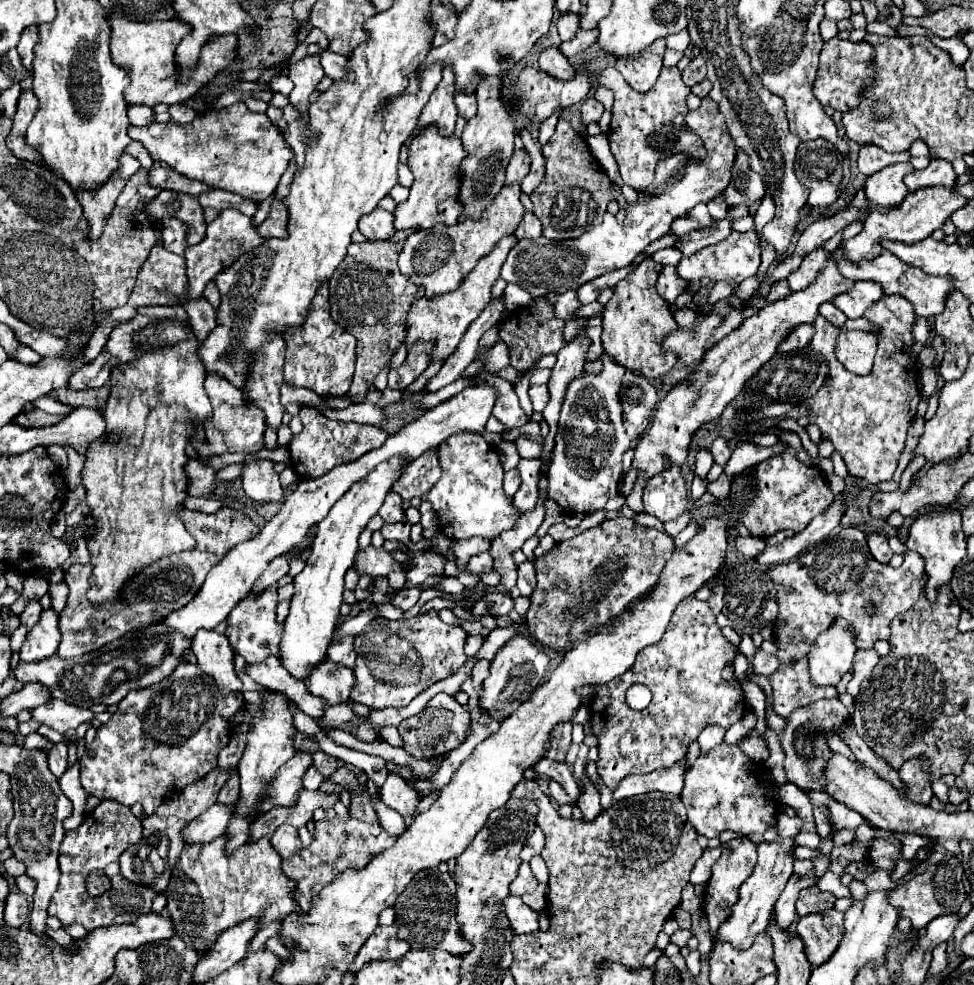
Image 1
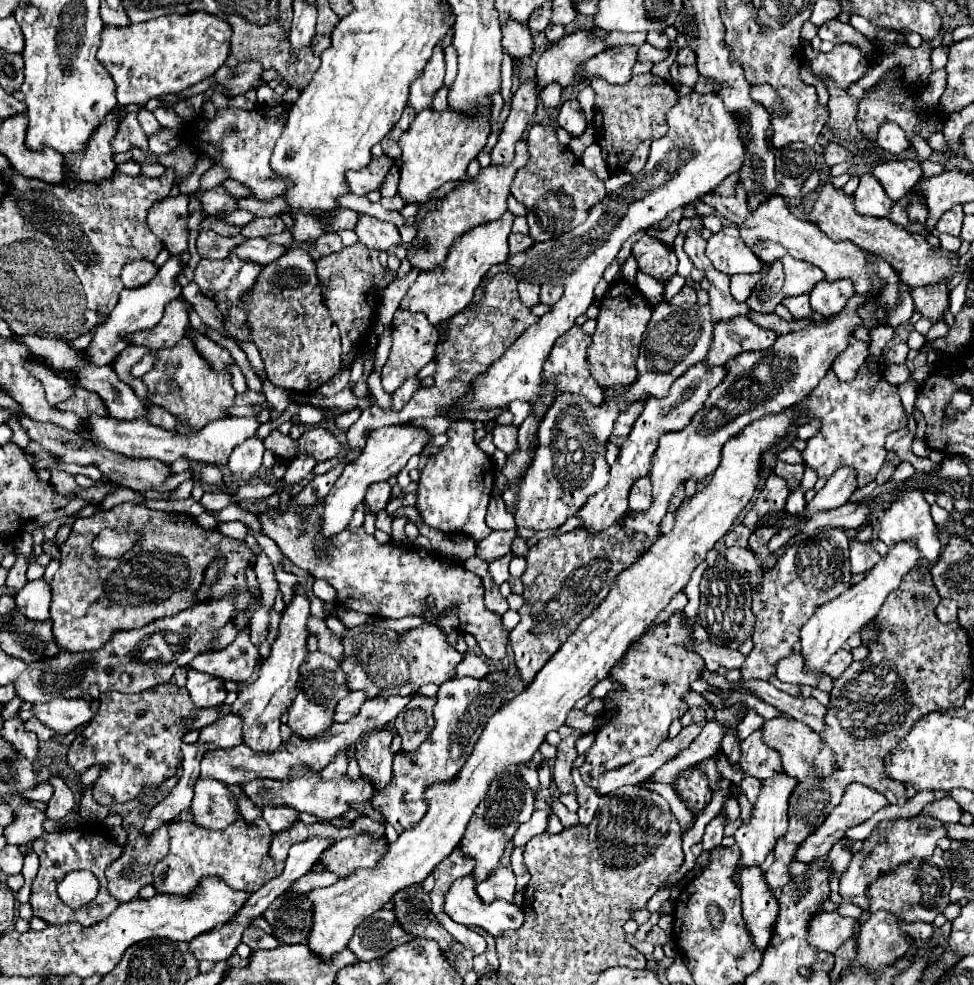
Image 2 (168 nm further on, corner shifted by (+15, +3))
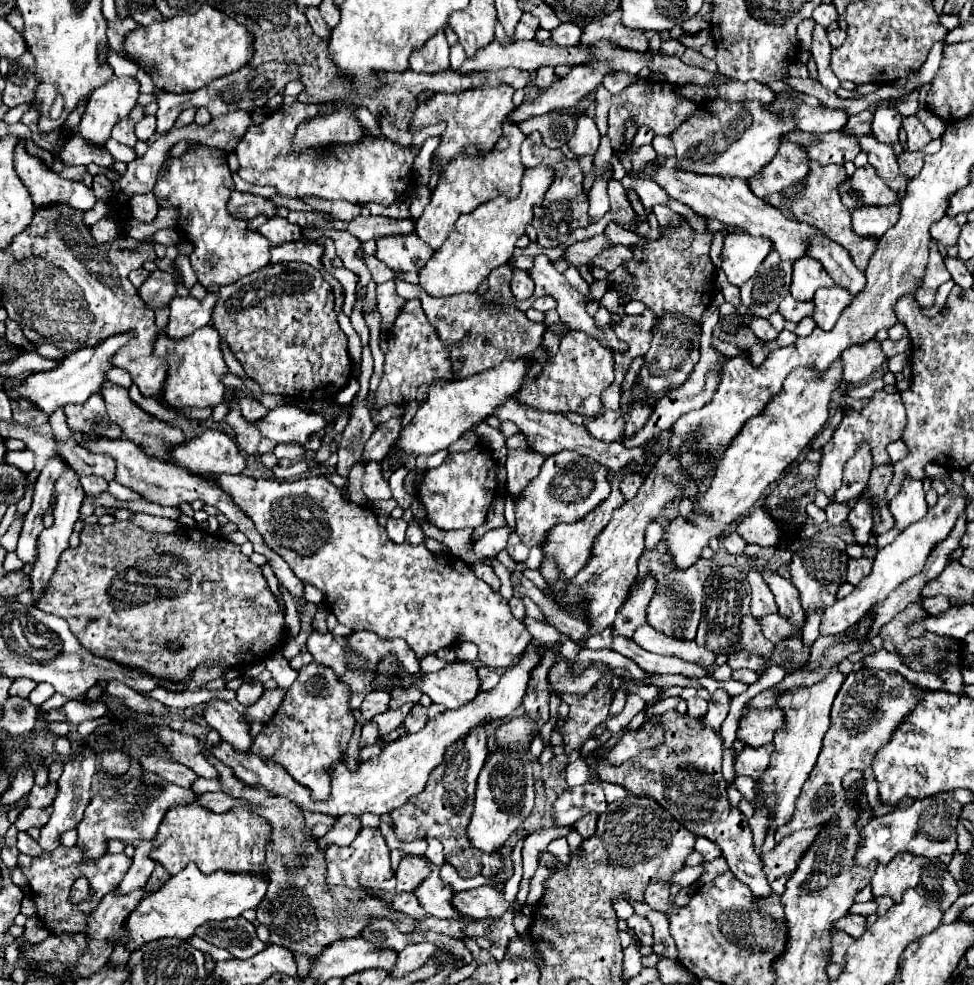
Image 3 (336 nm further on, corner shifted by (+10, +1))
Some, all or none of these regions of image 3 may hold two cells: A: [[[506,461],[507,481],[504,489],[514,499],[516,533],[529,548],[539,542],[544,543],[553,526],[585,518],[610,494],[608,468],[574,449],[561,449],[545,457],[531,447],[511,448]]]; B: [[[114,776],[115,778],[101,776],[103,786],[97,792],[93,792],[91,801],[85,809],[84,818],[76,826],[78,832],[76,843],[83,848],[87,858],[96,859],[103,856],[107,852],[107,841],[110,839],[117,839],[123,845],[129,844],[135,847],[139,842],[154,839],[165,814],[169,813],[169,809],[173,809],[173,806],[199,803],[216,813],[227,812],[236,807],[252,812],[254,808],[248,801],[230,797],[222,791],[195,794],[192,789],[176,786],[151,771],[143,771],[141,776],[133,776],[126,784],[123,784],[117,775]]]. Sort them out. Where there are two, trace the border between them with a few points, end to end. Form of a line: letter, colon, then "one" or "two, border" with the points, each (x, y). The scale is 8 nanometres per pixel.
A: two, border (546, 457), (542, 461), (539, 471), (518, 496), (513, 498)
B: one

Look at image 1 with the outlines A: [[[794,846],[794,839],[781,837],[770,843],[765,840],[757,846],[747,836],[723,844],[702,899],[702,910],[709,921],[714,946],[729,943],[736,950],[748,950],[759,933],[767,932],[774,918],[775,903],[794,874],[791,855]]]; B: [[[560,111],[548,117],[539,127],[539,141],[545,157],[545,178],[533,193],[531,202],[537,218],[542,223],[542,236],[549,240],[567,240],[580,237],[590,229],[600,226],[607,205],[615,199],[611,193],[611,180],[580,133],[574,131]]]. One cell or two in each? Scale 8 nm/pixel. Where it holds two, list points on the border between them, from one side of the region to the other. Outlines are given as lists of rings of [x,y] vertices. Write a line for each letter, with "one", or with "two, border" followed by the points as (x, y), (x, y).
A: two, border (757, 846), (755, 863), (750, 874), (740, 884), (736, 901), (713, 936)
B: two, border (561, 117), (555, 125), (554, 132), (542, 146)

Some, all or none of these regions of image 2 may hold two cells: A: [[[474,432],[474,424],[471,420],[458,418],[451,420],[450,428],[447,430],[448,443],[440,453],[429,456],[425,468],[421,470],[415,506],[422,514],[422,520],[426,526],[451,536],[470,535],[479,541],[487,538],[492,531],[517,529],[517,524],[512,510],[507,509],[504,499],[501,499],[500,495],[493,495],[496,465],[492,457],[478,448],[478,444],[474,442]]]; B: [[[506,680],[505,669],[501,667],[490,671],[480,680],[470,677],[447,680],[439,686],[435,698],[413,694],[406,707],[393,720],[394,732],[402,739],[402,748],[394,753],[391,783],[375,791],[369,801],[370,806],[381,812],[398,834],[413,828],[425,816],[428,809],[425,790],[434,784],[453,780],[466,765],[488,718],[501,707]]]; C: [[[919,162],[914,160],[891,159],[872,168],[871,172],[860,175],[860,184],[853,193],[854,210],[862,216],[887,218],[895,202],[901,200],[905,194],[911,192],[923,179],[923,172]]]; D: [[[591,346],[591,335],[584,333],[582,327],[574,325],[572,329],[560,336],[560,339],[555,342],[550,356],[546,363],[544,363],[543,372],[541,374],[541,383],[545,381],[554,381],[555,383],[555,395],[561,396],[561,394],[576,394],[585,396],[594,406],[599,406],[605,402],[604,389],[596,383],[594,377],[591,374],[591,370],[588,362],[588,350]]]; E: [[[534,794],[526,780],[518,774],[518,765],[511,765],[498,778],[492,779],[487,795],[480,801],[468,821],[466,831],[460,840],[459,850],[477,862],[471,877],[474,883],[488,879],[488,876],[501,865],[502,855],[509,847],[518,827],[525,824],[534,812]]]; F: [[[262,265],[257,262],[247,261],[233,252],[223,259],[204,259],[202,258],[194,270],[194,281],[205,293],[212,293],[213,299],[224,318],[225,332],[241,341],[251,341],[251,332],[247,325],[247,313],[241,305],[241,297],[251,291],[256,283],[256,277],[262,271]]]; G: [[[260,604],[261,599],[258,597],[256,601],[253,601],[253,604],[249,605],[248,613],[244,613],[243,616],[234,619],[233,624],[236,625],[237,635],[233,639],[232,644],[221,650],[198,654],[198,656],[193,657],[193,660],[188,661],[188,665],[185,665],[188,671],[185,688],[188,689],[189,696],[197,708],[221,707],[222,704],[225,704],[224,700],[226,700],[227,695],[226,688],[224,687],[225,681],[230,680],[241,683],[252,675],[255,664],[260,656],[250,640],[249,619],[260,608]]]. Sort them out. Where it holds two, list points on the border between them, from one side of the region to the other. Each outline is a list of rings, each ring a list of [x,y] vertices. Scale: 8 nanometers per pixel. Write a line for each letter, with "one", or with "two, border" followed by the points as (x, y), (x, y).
A: two, border (492, 494), (484, 517), (485, 523), (492, 530)
B: two, border (437, 697), (432, 709), (434, 725), (427, 738), (414, 749), (401, 751)
C: two, border (870, 173), (879, 181), (883, 191), (894, 202)
D: one
E: one
F: one
G: two, border (188, 671), (195, 669), (225, 680)

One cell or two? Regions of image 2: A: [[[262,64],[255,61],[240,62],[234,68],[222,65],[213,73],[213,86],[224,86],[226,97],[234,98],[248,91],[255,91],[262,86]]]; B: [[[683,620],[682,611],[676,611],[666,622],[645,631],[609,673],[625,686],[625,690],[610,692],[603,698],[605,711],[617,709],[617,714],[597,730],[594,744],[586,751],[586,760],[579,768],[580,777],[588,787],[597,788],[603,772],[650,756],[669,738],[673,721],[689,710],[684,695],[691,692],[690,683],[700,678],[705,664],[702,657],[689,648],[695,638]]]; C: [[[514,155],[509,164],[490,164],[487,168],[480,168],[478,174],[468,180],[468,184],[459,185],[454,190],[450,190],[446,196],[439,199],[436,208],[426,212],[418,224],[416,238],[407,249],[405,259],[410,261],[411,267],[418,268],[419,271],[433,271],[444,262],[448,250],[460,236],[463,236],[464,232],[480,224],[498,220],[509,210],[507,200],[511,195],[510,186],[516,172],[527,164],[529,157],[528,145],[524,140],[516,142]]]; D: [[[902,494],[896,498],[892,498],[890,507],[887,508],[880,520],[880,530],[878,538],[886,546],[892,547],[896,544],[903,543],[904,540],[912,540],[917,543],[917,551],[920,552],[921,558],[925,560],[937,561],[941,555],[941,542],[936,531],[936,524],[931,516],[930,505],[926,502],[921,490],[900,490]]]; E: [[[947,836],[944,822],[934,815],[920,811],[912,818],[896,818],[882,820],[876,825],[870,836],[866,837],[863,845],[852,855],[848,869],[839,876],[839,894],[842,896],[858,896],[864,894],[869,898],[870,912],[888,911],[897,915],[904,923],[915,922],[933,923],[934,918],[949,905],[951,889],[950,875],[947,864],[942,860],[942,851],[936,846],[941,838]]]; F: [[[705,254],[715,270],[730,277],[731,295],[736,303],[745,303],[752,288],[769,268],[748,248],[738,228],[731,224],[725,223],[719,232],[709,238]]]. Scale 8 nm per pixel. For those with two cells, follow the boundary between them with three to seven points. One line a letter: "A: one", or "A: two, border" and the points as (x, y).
A: one
B: one
C: one
D: one
E: two, border (937, 847), (927, 857), (912, 858), (890, 867), (867, 887), (865, 894)
F: two, border (763, 265), (755, 273), (740, 273), (730, 277)

